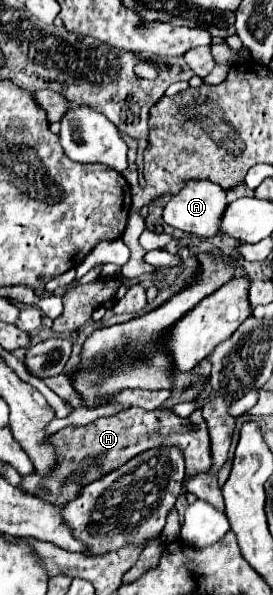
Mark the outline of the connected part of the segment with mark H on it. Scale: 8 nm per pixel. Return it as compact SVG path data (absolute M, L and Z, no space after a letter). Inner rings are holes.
M131 407L127 411L121 411L107 419L97 419L89 425L75 427L67 425L59 433L51 437L51 443L57 449L59 463L53 469L49 477L41 477L39 473L31 477L23 477L23 491L39 493L39 497L47 497L49 501L55 501L55 505L67 505L77 497L77 491L87 485L89 481L99 479L101 475L117 469L119 465L127 463L141 451L147 451L151 447L161 445L179 445L185 453L187 463L187 475L197 471L209 471L213 465L211 461L211 439L207 431L207 423L201 415L201 411L191 413L189 417L177 417L169 409L153 409L145 411L141 407Z

